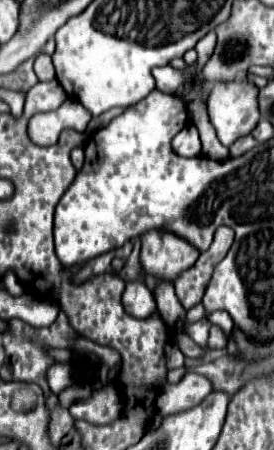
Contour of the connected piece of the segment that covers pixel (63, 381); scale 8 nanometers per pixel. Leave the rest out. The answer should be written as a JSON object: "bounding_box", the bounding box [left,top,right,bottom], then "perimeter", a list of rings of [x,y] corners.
{"bounding_box":[45,364,73,394],"perimeter":[[[53,364],[53,366],[49,366],[45,378],[47,378],[47,384],[49,384],[53,394],[59,394],[61,390],[65,390],[67,386],[73,384],[69,364]]]}

